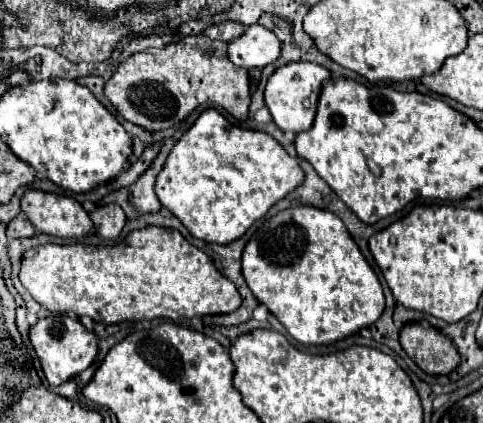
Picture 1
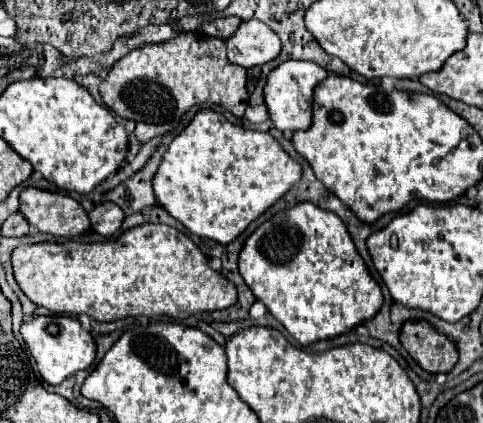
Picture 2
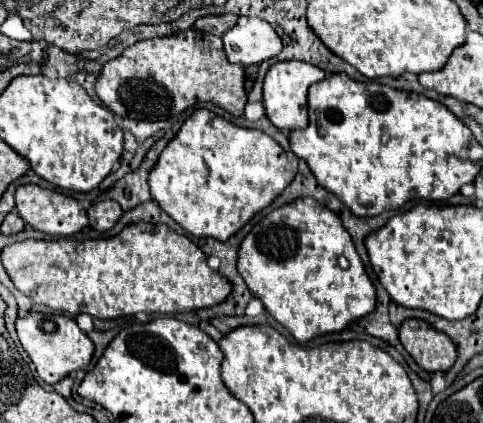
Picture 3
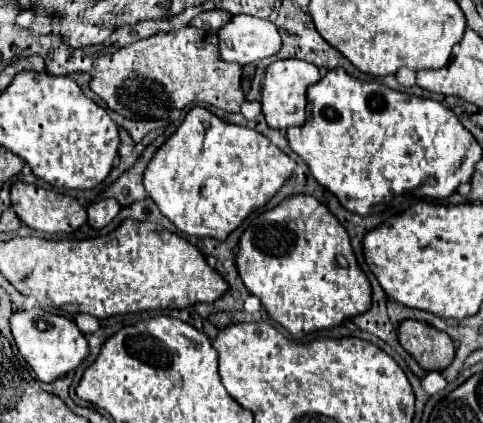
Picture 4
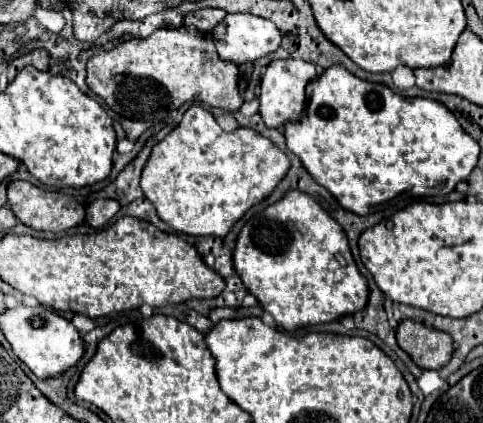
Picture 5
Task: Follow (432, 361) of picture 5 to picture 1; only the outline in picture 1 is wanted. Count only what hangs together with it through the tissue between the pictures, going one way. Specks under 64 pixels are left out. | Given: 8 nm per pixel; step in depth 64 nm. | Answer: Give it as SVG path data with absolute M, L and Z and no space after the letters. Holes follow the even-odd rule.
M428 322L406 324L400 330L400 344L426 374L450 374L460 364L460 354L452 340Z

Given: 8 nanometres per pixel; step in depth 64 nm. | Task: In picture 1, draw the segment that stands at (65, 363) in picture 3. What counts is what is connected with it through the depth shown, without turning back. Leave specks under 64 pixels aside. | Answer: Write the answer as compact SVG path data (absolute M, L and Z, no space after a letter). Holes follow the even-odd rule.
M66 314L38 320L38 324L30 328L30 340L32 340L32 346L38 354L38 358L40 358L42 370L44 370L50 386L58 386L58 384L72 380L80 372L84 372L94 362L94 358L98 354L96 334L86 330L78 318L66 316Z

